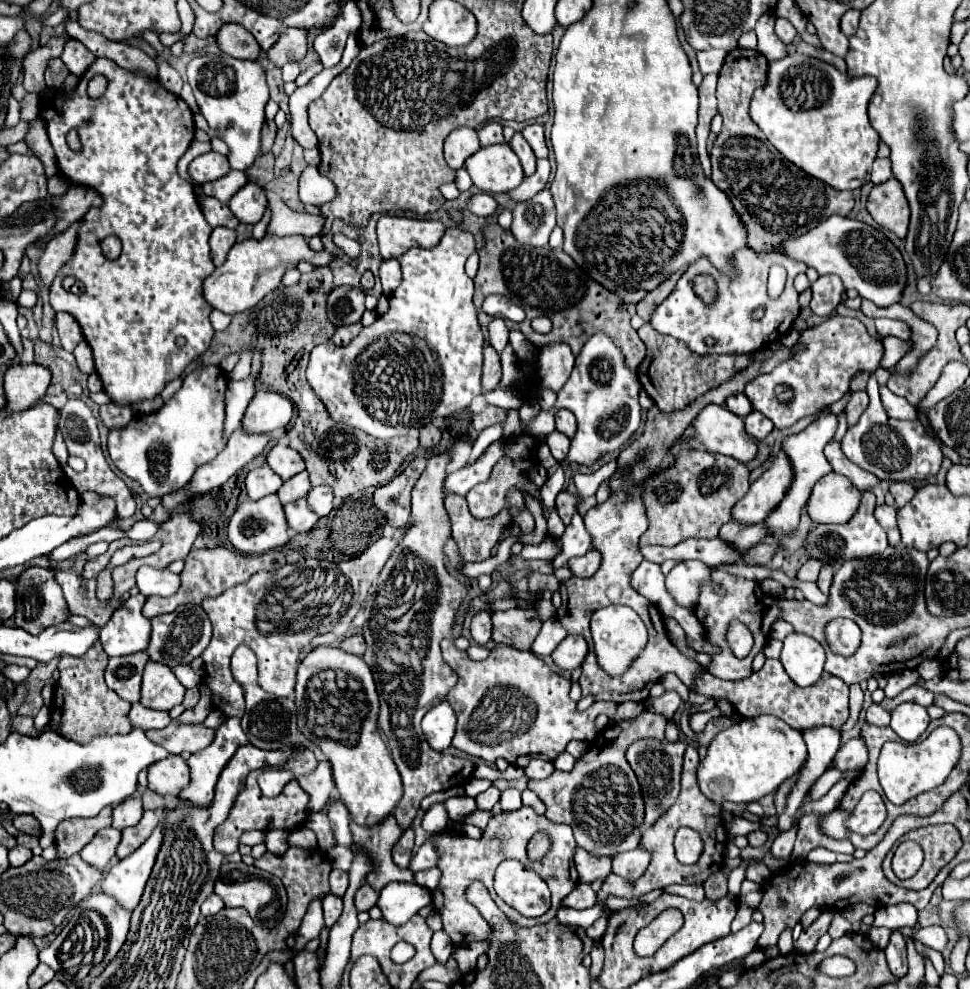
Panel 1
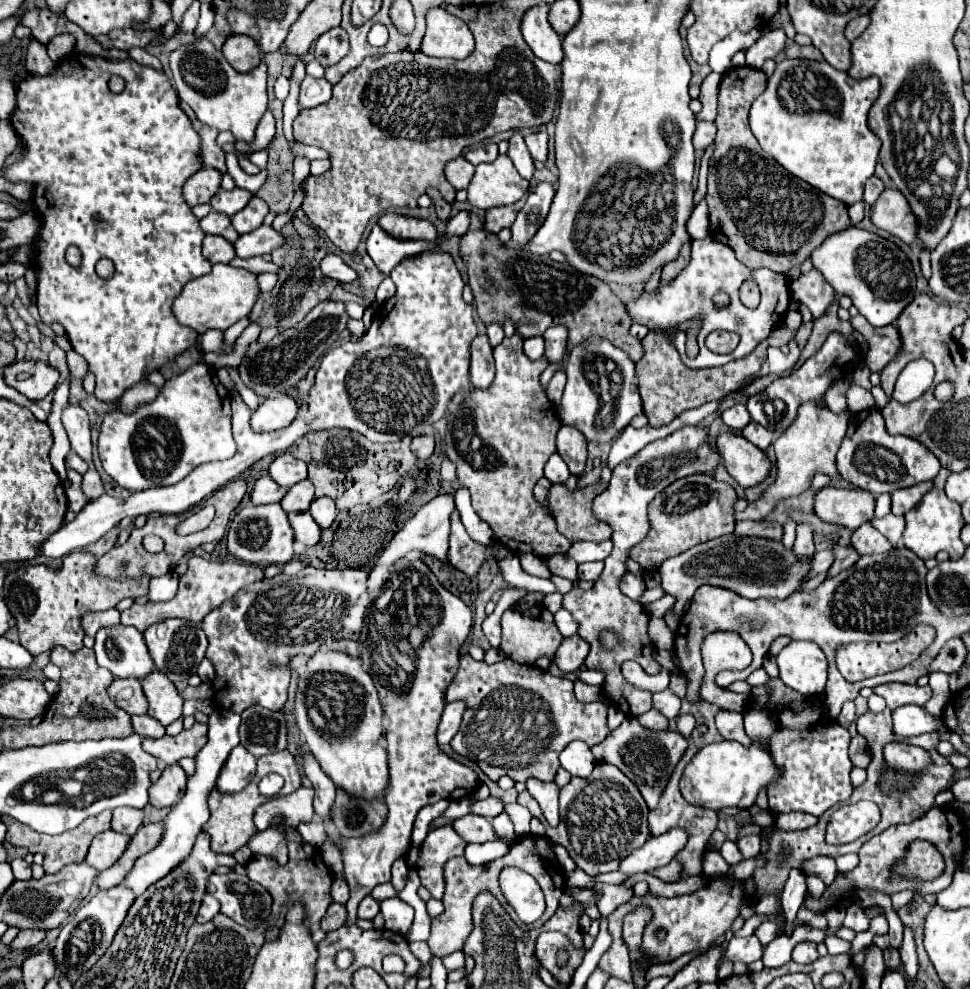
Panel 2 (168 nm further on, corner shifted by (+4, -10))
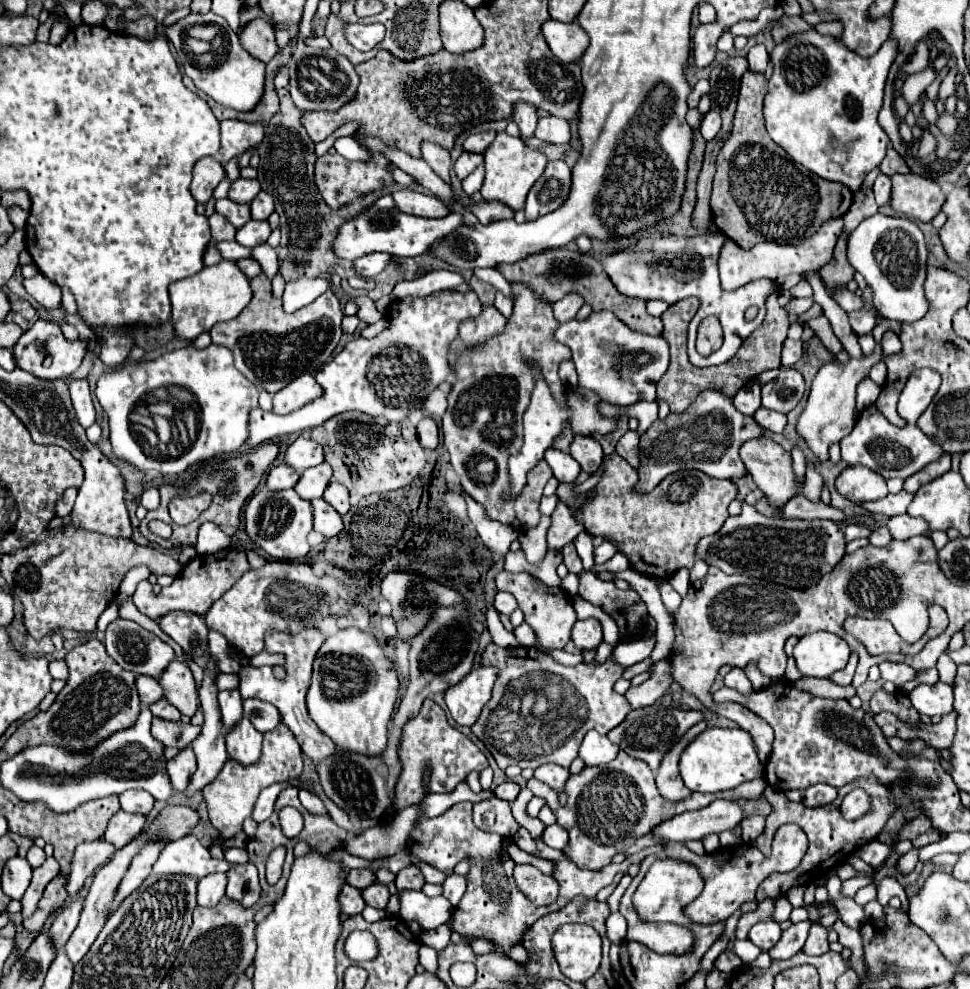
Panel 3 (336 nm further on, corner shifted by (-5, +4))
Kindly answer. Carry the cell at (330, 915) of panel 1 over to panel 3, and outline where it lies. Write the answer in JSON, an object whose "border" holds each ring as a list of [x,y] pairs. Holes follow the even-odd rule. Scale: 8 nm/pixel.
{"border":[[[346,883],[342,887],[342,891],[340,891],[340,905],[342,905],[342,913],[356,915],[356,913],[360,913],[364,909],[366,903],[362,899],[362,893],[356,887],[352,887],[352,885]]]}

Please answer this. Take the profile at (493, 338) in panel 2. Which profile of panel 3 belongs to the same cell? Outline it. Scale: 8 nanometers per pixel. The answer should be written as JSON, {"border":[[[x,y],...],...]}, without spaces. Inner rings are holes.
{"border":[[[496,293],[496,301],[494,301],[494,307],[504,315],[504,317],[510,317],[510,313],[512,313],[512,299],[508,297],[508,295],[504,295],[504,293]]]}

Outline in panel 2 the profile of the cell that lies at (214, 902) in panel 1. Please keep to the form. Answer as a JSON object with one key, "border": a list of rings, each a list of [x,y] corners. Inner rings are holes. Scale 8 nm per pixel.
{"border":[[[209,893],[203,897],[203,905],[197,913],[197,923],[205,923],[205,921],[211,921],[215,915],[219,913],[219,903],[215,897],[211,897]]]}

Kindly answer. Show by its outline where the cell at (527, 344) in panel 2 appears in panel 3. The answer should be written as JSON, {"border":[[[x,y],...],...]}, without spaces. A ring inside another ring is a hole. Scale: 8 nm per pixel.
{"border":[[[592,311],[584,321],[562,323],[554,337],[572,349],[578,371],[578,385],[602,395],[614,405],[632,405],[634,401],[654,401],[656,383],[668,369],[670,349],[662,335],[632,331],[610,311]]]}

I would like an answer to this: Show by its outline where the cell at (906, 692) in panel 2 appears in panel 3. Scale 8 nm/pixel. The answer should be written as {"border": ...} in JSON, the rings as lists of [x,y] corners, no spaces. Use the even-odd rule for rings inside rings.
{"border":[[[884,661],[880,665],[880,673],[884,681],[892,681],[896,687],[902,687],[904,683],[912,681],[916,671],[910,669],[910,665],[906,663],[894,663],[894,661]]]}

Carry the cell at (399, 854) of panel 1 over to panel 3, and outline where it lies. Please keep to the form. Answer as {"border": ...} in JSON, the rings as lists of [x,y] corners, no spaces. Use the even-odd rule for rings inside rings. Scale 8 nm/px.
{"border":[[[410,865],[396,875],[398,891],[420,891],[424,883],[426,883],[424,875],[420,873],[420,869],[416,865]]]}

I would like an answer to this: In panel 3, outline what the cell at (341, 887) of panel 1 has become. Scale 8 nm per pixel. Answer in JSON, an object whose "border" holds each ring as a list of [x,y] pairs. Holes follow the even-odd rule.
{"border":[[[352,869],[348,873],[348,883],[354,885],[356,889],[366,889],[368,885],[372,885],[376,881],[376,875],[372,869]]]}

